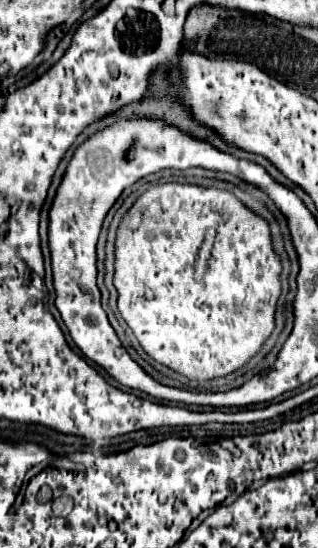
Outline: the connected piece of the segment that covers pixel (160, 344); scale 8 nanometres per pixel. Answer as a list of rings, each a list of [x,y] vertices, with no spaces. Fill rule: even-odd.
[[[181,183],[149,187],[123,217],[117,231],[115,255],[115,287],[119,291],[117,303],[123,319],[133,329],[149,357],[189,379],[205,381],[239,369],[261,349],[275,329],[275,303],[281,293],[281,263],[273,253],[269,225],[265,219],[241,205],[241,201],[237,201],[229,191]],[[215,211],[219,213],[217,243],[213,245],[205,275],[197,285],[193,263],[197,259],[199,245],[211,227]]]

